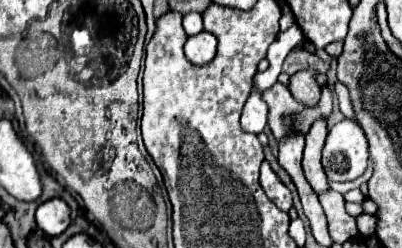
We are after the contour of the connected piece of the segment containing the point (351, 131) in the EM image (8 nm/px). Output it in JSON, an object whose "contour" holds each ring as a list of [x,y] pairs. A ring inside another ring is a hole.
{"contour":[[[342,119],[328,131],[322,153],[322,165],[328,181],[354,181],[368,165],[368,141],[360,125],[352,119]]]}

